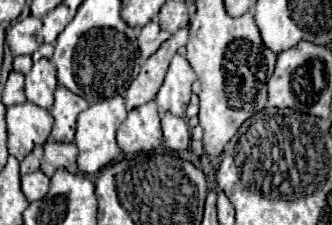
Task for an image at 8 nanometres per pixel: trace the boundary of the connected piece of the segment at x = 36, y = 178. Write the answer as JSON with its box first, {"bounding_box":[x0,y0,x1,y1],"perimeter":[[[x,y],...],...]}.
{"bounding_box":[22,170,50,202],"perimeter":[[[42,170],[22,176],[22,192],[30,202],[40,200],[42,196],[46,196],[48,186],[50,186],[50,178]]]}

